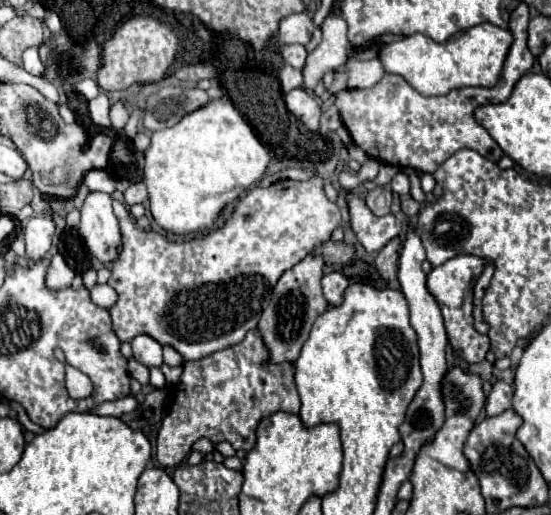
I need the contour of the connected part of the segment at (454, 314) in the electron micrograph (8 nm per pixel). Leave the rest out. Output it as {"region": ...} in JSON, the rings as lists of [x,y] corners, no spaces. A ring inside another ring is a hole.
{"region":[[[456,255],[454,259],[446,261],[440,267],[434,267],[428,275],[428,289],[434,295],[434,299],[440,305],[440,311],[444,315],[444,325],[448,331],[448,339],[452,343],[452,347],[468,361],[468,363],[478,363],[486,357],[488,349],[490,349],[490,339],[488,335],[482,335],[474,329],[474,293],[472,293],[472,285],[474,279],[482,273],[482,269],[486,267],[486,259],[478,257],[478,255]]]}

